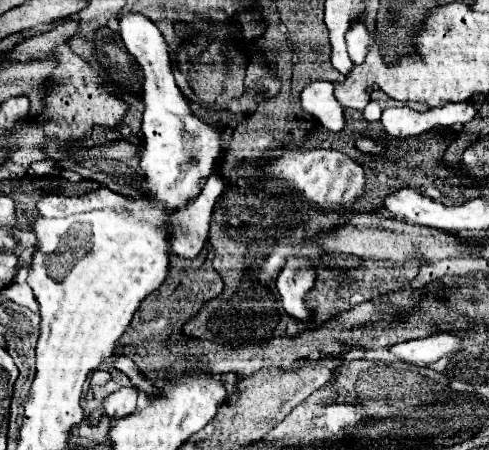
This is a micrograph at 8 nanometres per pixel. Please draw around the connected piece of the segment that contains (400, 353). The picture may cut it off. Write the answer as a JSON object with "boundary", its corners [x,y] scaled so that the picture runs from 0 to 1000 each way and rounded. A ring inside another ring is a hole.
{"boundary":[[[904,738],[904,742],[806,764],[793,773],[793,787],[810,800],[879,813],[900,800],[920,800],[924,791],[933,791],[941,782],[941,764],[945,764],[941,747]]]}

